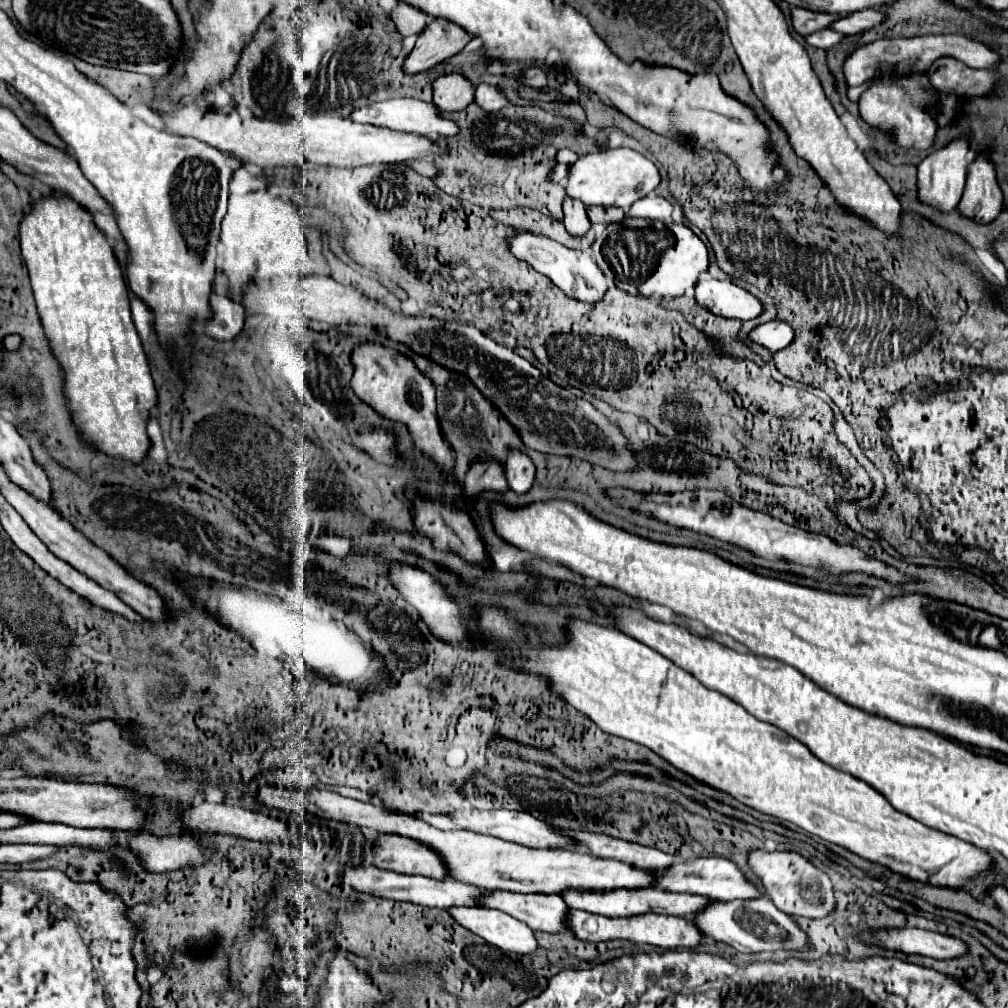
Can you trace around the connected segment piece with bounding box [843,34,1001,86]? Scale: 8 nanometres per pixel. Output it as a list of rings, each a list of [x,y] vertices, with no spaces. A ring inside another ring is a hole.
[[[939,34],[939,36],[915,36],[915,38],[883,38],[875,40],[871,44],[859,46],[855,52],[851,52],[843,64],[845,82],[849,86],[861,86],[879,72],[883,74],[909,74],[909,72],[925,72],[937,58],[953,56],[961,60],[969,68],[991,68],[1001,62],[1001,56],[985,46],[983,42],[963,36],[963,34]]]

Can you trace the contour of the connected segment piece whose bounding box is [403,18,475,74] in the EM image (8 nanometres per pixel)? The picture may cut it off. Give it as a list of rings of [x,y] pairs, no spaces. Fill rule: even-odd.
[[[435,18],[419,34],[413,52],[403,64],[403,70],[407,74],[427,72],[435,64],[461,52],[465,44],[473,38],[475,36],[471,36],[469,32],[463,32],[463,28],[459,28],[457,24],[451,24],[449,20],[443,20],[443,18]]]

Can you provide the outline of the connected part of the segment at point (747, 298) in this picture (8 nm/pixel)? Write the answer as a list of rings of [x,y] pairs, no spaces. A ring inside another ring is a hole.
[[[707,272],[701,274],[695,286],[695,298],[699,306],[715,316],[735,318],[741,322],[753,320],[765,312],[765,306],[757,296],[735,286],[731,280],[715,280]]]

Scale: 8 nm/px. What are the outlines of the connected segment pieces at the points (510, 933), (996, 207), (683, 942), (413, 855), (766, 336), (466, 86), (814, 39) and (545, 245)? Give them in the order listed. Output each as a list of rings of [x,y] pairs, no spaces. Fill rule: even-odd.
[[[453,906],[449,912],[459,924],[505,952],[531,954],[537,950],[535,932],[525,922],[519,922],[501,910]]]
[[[979,154],[969,164],[965,192],[959,202],[959,214],[975,220],[977,224],[991,224],[999,216],[1001,208],[1003,194],[995,178],[995,168],[985,154]]]
[[[569,910],[569,926],[573,934],[579,940],[631,940],[637,944],[651,944],[659,946],[663,950],[675,950],[675,948],[695,948],[701,944],[701,930],[687,918],[681,916],[665,916],[665,914],[643,914],[643,916],[631,916],[631,918],[605,918],[595,916],[589,912]]]
[[[399,834],[377,838],[375,846],[369,846],[365,862],[383,870],[431,876],[435,880],[445,880],[449,876],[447,866],[433,848],[427,848],[427,844],[419,844],[419,840],[411,840]]]
[[[775,320],[775,322],[767,322],[767,324],[757,326],[751,332],[751,340],[763,344],[771,352],[779,352],[795,342],[795,330],[787,322]]]
[[[451,72],[435,78],[433,82],[433,104],[443,112],[455,112],[467,108],[475,100],[473,82],[459,74]]]
[[[817,30],[813,34],[807,34],[805,36],[805,42],[815,46],[815,48],[823,48],[823,50],[829,50],[833,46],[837,46],[845,36],[839,34],[839,32],[833,32],[833,30]]]
[[[517,234],[511,240],[511,252],[515,252],[517,258],[527,260],[537,272],[543,272],[545,276],[549,276],[555,286],[563,288],[563,292],[575,300],[585,300],[585,302],[599,302],[607,290],[607,278],[603,276],[603,272],[599,270],[599,266],[593,262],[591,256],[587,256],[585,252],[577,252],[577,250],[569,250],[563,244],[541,236],[541,234]]]

